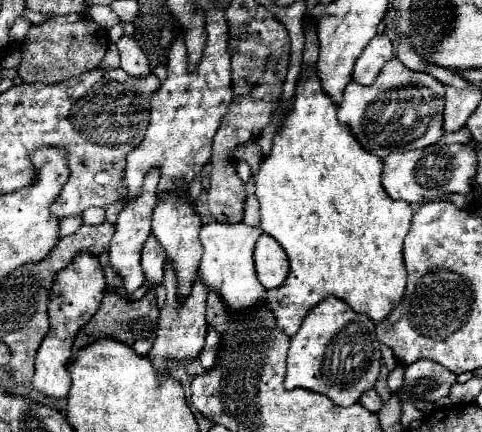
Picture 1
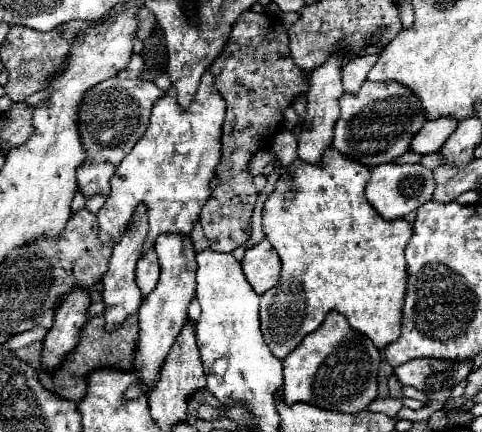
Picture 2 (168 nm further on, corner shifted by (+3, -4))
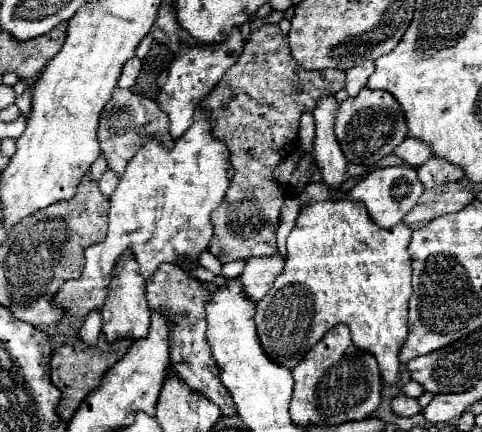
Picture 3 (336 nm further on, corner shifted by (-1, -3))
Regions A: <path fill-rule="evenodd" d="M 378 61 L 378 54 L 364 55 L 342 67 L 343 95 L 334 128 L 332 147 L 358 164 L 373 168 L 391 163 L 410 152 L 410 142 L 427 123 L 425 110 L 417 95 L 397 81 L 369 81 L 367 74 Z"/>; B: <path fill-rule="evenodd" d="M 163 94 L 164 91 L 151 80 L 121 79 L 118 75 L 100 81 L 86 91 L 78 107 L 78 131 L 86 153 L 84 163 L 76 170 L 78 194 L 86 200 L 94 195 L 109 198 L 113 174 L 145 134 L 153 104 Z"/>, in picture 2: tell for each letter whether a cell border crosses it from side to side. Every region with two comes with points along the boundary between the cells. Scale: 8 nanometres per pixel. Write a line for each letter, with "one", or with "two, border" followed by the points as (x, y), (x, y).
A: two, border (366, 79), (355, 92), (344, 92)
B: one

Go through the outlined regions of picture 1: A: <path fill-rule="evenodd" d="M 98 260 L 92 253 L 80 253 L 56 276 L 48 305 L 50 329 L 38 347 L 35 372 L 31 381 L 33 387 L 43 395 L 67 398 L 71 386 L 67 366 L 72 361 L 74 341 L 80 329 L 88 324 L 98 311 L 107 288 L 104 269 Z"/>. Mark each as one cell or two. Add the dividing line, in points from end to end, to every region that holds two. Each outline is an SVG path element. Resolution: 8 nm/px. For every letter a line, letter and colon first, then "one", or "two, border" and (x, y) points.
A: one

